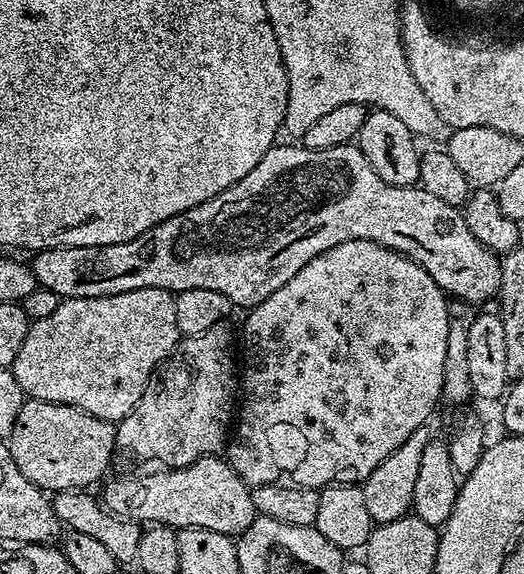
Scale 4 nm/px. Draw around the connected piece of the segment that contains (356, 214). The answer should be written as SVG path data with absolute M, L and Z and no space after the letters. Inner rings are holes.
M353 143L328 150L281 144L270 148L240 182L216 198L168 218L128 242L116 242L112 246L44 248L33 253L29 265L38 279L38 287L52 290L67 300L100 298L145 288L163 288L175 294L184 290L216 290L216 294L224 294L231 305L238 307L239 304L242 310L249 310L280 290L288 278L294 278L312 258L332 246L349 240L371 240L409 256L443 292L470 306L497 297L499 253L484 246L484 242L468 230L465 215L455 205L436 198L436 194L428 194L421 186L405 188L384 182Z

